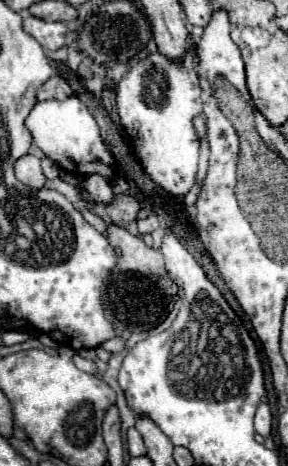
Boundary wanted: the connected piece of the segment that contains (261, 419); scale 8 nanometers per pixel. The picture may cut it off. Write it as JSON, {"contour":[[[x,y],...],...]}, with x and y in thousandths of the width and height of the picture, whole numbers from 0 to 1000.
{"contour":[[[903,865],[896,878],[889,878],[889,895],[882,895],[882,921],[889,929],[903,929],[910,938],[931,938],[938,925],[944,925],[944,886],[938,886],[938,873],[931,865]]]}

